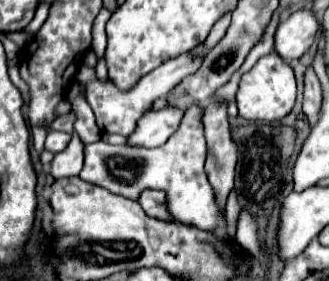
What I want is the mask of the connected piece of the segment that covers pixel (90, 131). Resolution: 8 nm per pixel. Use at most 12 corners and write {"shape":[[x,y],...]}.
{"shape":[[85,98],[71,106],[77,112],[75,132],[83,144],[101,140],[93,110]]}

